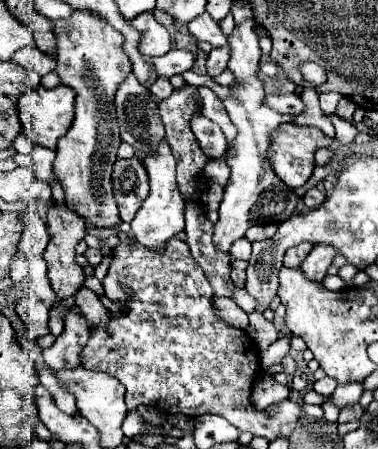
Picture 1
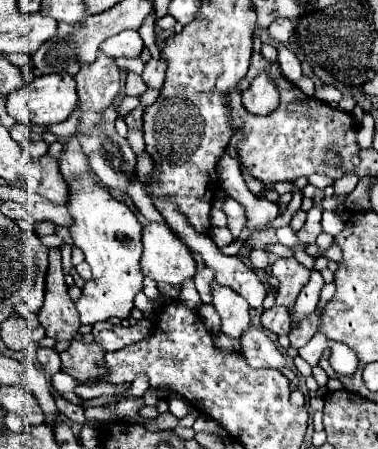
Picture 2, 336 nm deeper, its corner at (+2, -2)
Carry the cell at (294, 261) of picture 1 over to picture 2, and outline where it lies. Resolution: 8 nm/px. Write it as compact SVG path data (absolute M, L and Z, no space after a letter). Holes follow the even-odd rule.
M276 259L276 263L272 265L272 275L280 281L276 303L292 311L300 289L310 279L310 271L302 267L296 259Z

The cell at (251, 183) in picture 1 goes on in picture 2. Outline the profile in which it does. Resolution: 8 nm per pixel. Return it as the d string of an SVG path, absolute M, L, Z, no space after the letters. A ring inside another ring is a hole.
M212 281L212 305L222 319L222 331L230 337L240 337L240 333L250 323L250 305L230 287L222 287Z

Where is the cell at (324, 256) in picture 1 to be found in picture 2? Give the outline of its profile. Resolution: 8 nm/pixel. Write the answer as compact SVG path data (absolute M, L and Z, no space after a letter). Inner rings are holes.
M274 305L272 309L266 309L262 313L262 325L270 331L274 331L276 335L286 335L290 331L290 315L286 311L286 307L282 305Z

